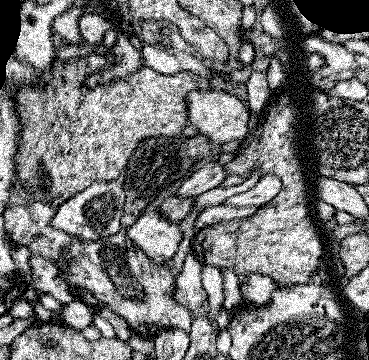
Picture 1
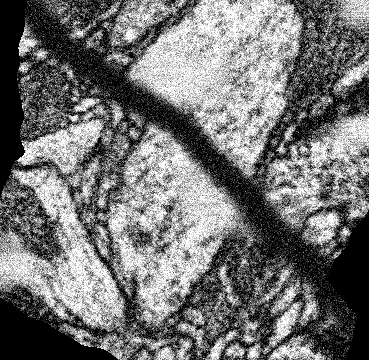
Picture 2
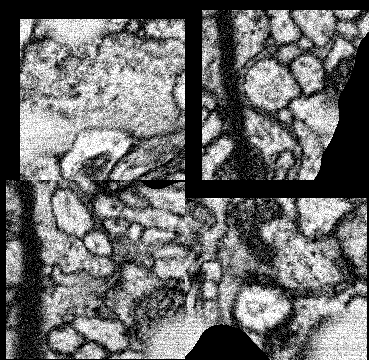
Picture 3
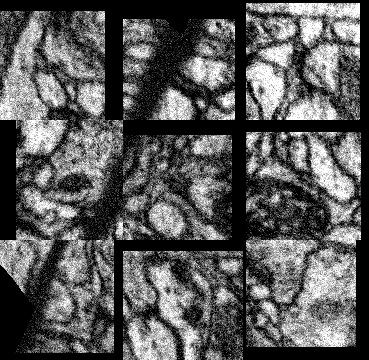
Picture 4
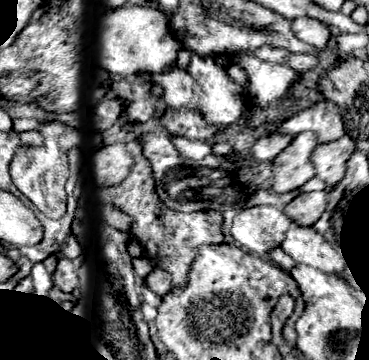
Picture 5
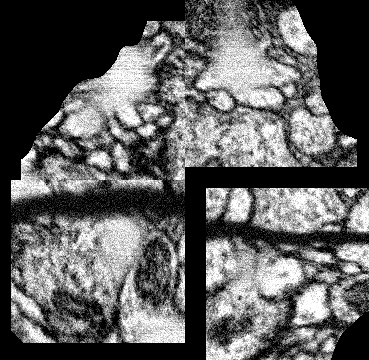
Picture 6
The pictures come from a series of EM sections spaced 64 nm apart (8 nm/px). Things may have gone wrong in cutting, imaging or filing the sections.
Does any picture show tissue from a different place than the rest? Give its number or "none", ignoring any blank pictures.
2

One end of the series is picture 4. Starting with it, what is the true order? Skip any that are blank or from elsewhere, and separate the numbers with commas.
4, 5, 3, 1, 6

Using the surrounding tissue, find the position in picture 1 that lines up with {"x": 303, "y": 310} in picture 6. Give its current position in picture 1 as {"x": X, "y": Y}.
{"x": 170, "y": 340}

